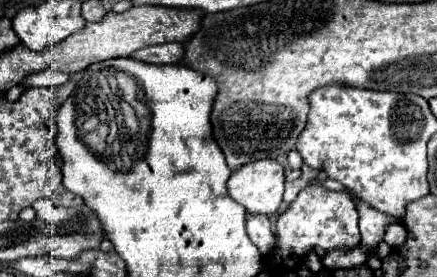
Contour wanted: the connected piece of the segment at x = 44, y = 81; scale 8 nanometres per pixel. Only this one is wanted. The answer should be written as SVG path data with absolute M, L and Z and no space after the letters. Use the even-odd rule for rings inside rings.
M42 70L38 74L32 74L24 80L26 86L50 86L50 88L56 88L56 86L62 86L68 82L68 74L64 72L54 72L54 70Z

